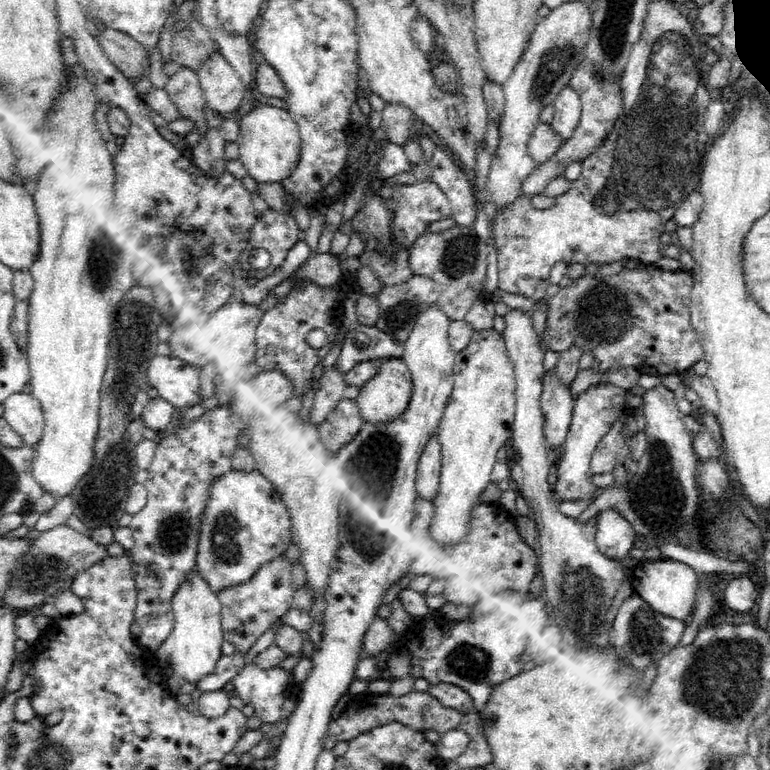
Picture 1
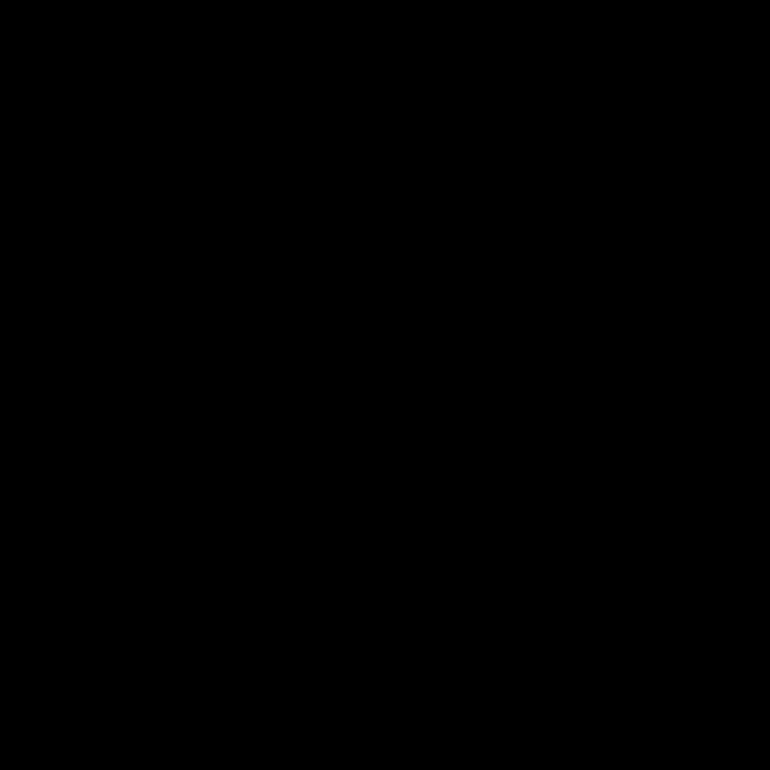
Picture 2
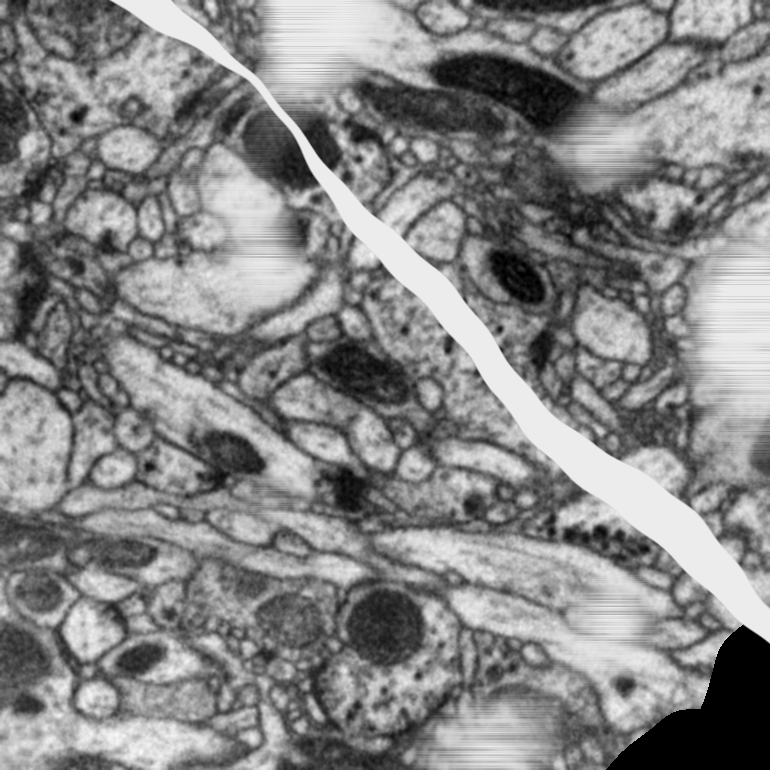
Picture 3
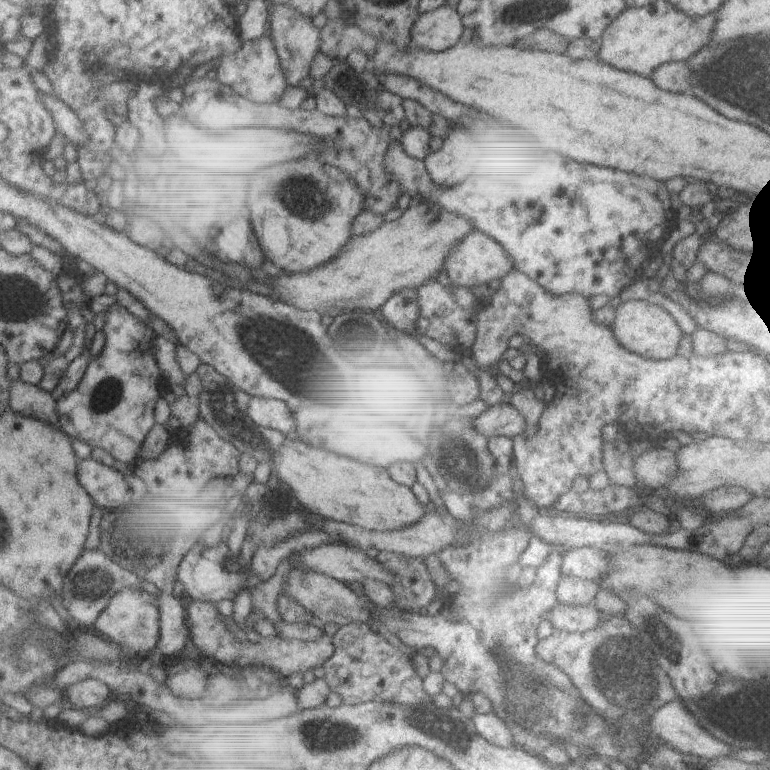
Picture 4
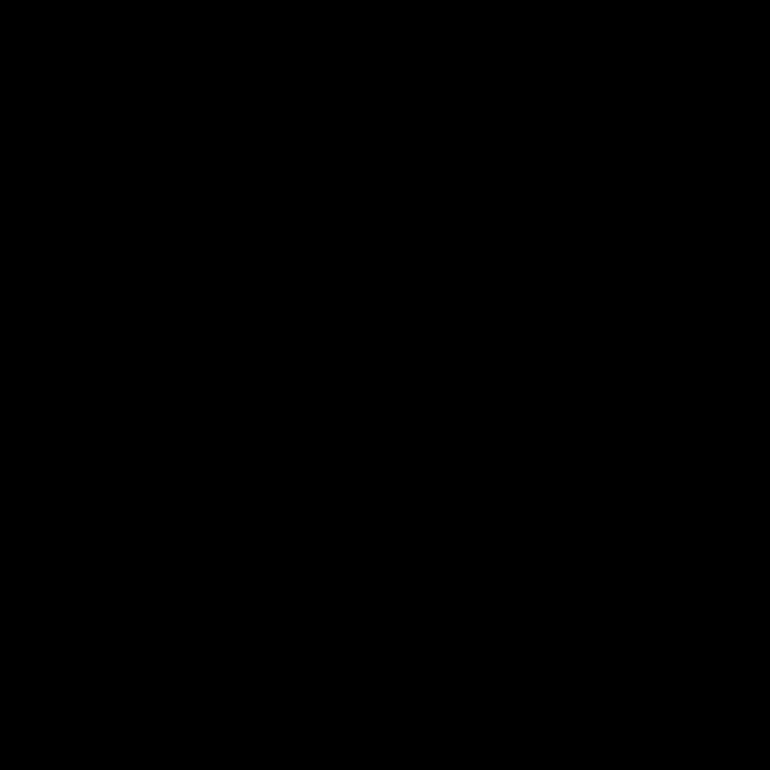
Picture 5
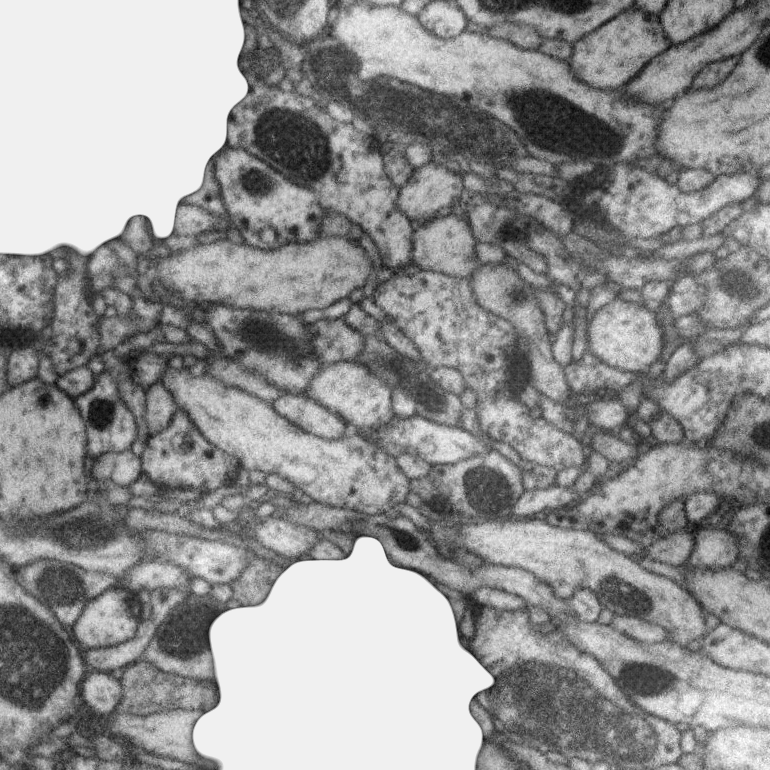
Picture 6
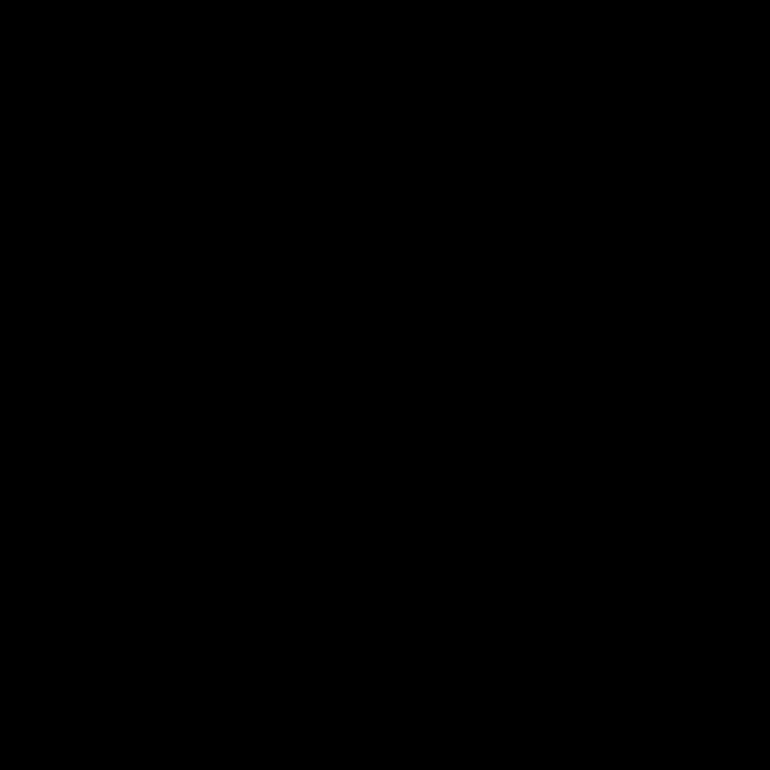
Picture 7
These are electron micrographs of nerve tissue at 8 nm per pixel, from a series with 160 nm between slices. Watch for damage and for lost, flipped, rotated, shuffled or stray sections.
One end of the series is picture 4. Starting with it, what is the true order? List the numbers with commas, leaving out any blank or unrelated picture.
4, 1, 6, 3

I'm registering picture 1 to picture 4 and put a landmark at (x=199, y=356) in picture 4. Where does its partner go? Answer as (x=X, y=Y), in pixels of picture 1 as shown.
(x=404, y=578)

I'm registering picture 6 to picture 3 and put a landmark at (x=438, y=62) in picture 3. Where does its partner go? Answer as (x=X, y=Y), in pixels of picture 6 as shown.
(x=435, y=65)

